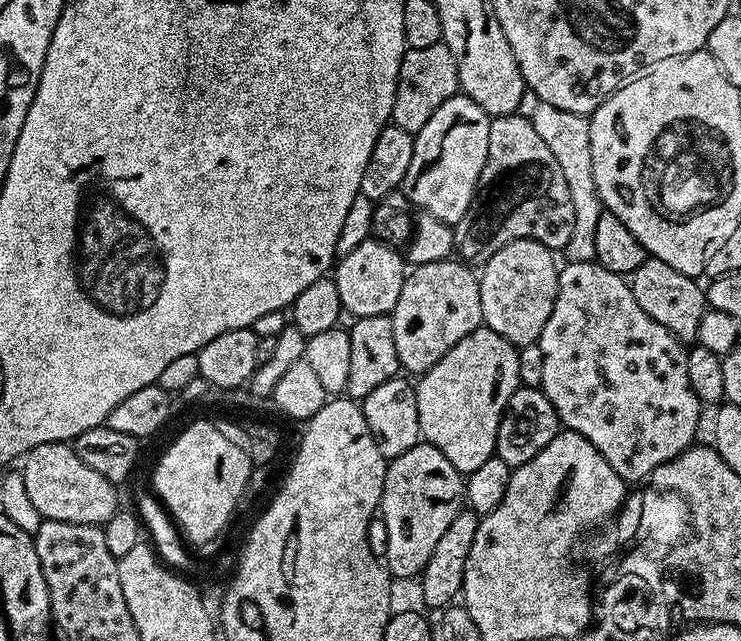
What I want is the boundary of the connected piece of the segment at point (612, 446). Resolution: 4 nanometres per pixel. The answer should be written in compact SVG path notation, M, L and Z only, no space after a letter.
M591 260L565 263L560 268L554 310L546 318L538 343L545 359L540 388L550 398L561 425L589 440L625 482L647 481L655 468L692 447L700 428L702 405L686 374L685 345L638 306L625 277Z

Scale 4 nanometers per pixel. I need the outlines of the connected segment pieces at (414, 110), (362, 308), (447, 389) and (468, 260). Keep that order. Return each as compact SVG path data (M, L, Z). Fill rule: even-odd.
M443 42L434 46L408 48L398 70L398 86L394 94L391 123L413 134L420 132L422 126L430 122L430 114L434 114L434 110L438 110L438 106L446 102L446 98L457 95L459 87L456 59Z
M369 238L352 253L339 257L335 265L334 279L338 286L341 309L347 315L349 312L352 318L391 314L398 302L398 294L402 294L405 275L405 257L388 244L381 244L379 240Z
M481 326L473 330L469 336L462 338L458 346L446 350L430 370L426 370L415 381L416 401L418 402L418 426L425 444L432 444L462 474L478 470L482 462L496 451L496 439L498 438L498 426L504 417L504 409L507 408L510 398L521 387L518 378L518 348L510 343L502 334Z
M493 116L490 119L490 146L486 154L486 166L478 178L476 198L466 210L466 214L456 225L455 255L469 266L483 266L502 246L519 240L542 242L542 246L553 250L562 250L570 242L574 231L574 205L570 199L570 190L562 174L562 166L554 159L554 154L542 142L538 130L534 130L527 116Z

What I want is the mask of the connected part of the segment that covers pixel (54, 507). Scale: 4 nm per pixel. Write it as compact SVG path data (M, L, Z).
M46 442L42 446L34 446L22 460L22 471L26 478L26 495L34 502L34 510L45 520L58 522L78 522L79 524L95 524L102 526L116 511L117 485L112 484L98 470L86 466L82 458L78 458L75 447L68 442Z

